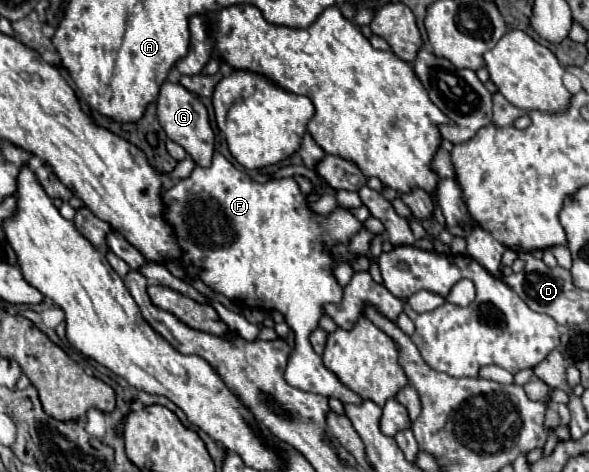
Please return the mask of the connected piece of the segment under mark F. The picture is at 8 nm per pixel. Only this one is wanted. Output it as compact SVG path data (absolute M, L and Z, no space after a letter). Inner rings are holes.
M214 152L212 164L208 168L196 166L186 180L180 180L162 196L168 206L164 218L174 228L176 240L182 248L182 262L202 268L200 280L206 286L224 294L232 302L238 302L240 306L278 310L284 314L286 324L296 336L294 352L290 354L284 380L298 390L322 394L326 398L338 398L342 404L362 404L362 398L348 390L322 364L322 358L312 350L308 340L324 316L322 304L342 300L342 288L330 272L338 260L326 254L326 250L340 242L346 244L362 228L362 222L346 208L334 210L328 216L318 216L308 210L308 202L304 200L294 178L268 180L264 184L256 182L244 170L238 170L232 162L228 162L220 152Z

